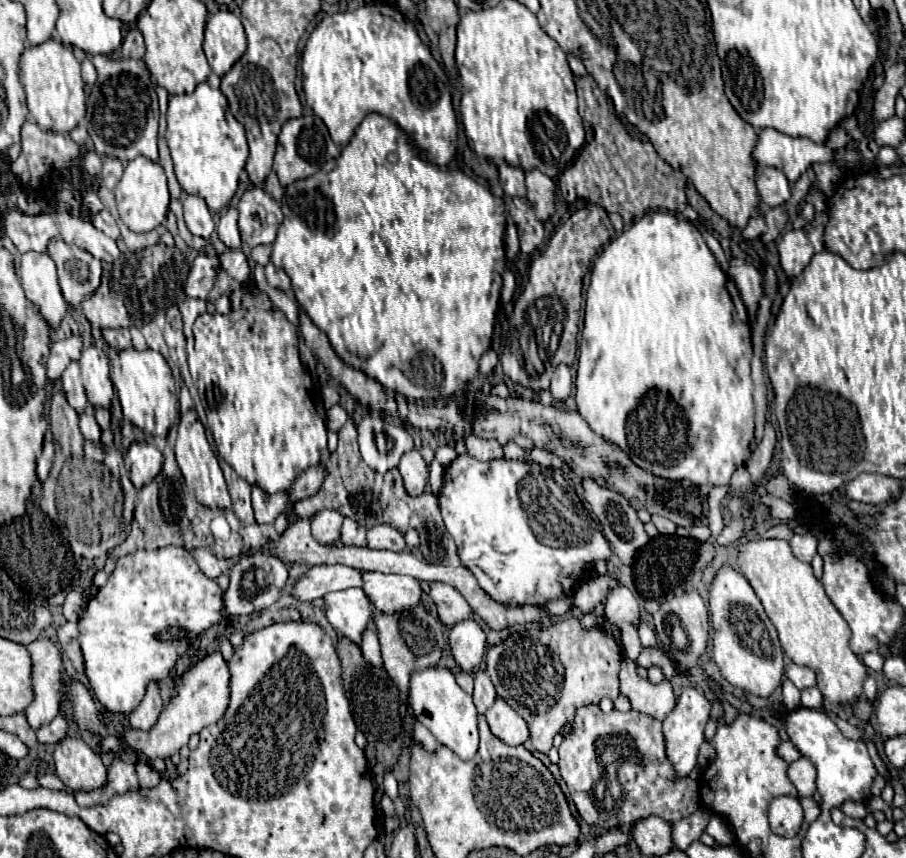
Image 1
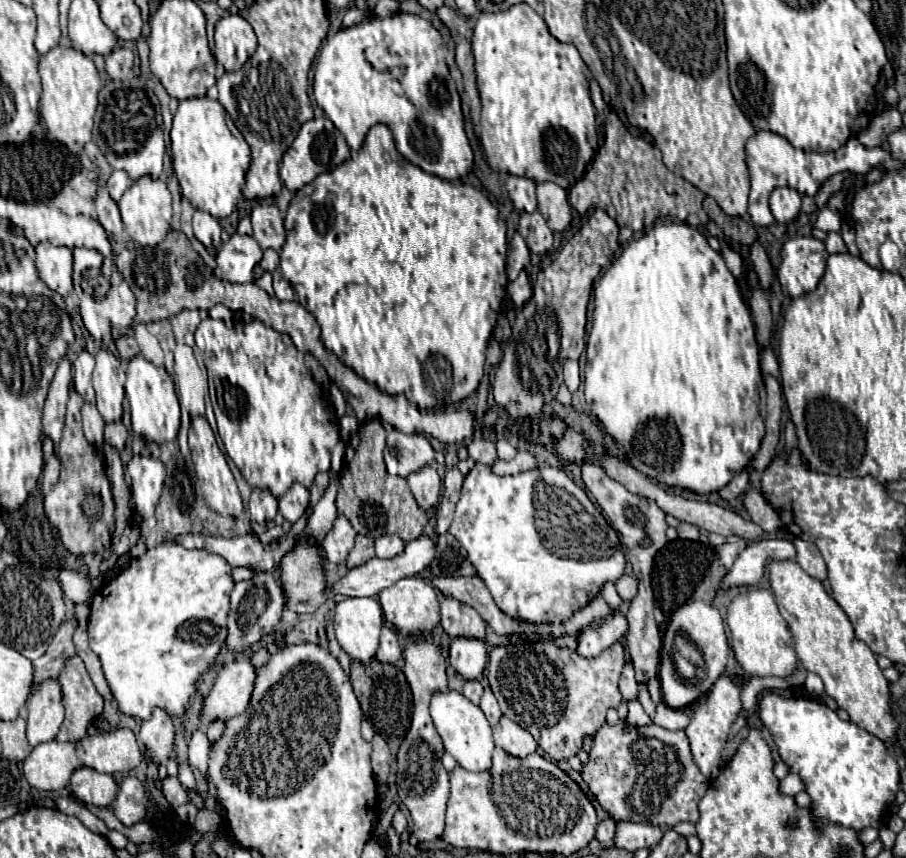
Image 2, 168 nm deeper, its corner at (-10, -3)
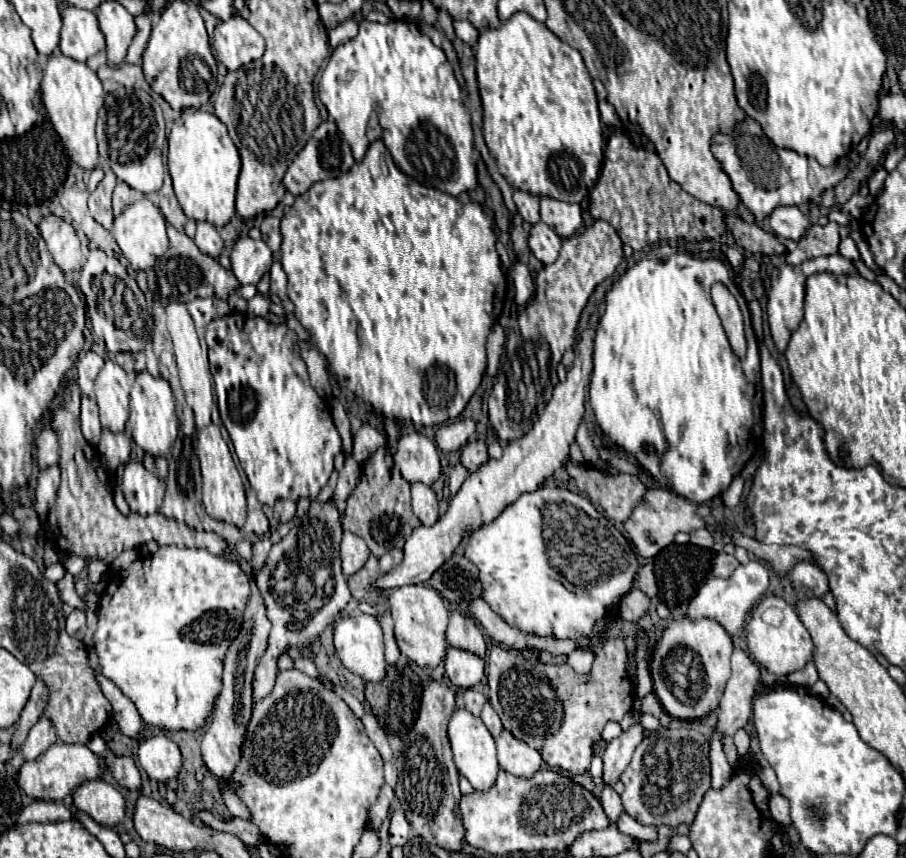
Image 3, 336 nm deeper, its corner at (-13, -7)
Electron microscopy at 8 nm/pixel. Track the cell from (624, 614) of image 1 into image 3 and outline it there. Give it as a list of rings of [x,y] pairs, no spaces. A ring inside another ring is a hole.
[[[575,649],[567,655],[567,665],[575,671],[575,673],[587,673],[593,665],[593,653],[587,653],[587,651],[581,651],[581,649]]]

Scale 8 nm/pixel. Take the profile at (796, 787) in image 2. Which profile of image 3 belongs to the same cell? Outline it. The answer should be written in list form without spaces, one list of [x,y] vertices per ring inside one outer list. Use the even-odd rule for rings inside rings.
[[[775,795],[771,801],[769,801],[769,811],[771,811],[771,817],[779,823],[779,825],[789,825],[791,823],[791,817],[789,817],[789,801],[781,795]]]

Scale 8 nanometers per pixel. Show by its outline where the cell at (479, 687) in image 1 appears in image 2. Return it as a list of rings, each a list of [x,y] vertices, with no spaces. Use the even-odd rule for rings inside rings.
[[[484,689],[480,707],[482,707],[482,711],[484,711],[484,715],[486,715],[486,719],[488,719],[490,725],[496,725],[498,719],[502,717],[502,711],[500,711],[500,707],[498,707],[498,701],[496,701],[492,689]]]

